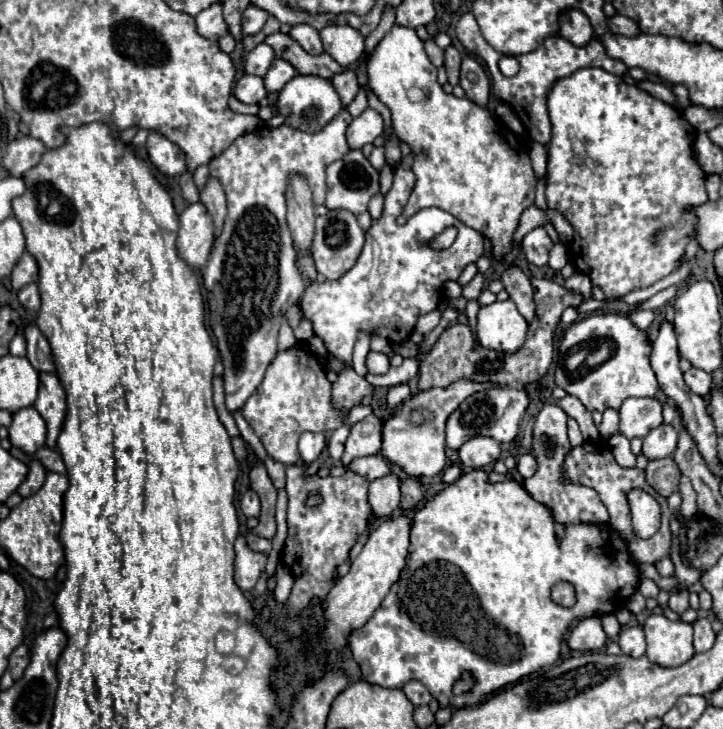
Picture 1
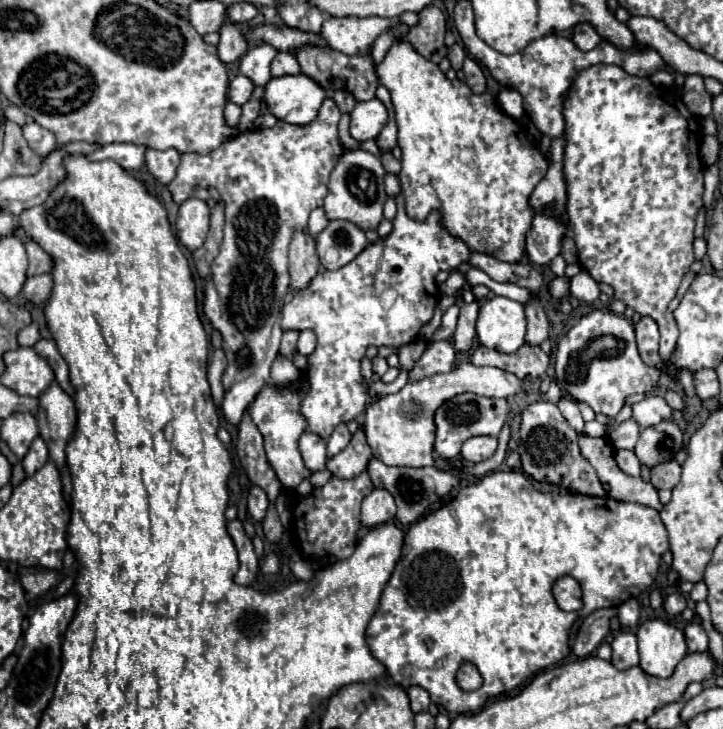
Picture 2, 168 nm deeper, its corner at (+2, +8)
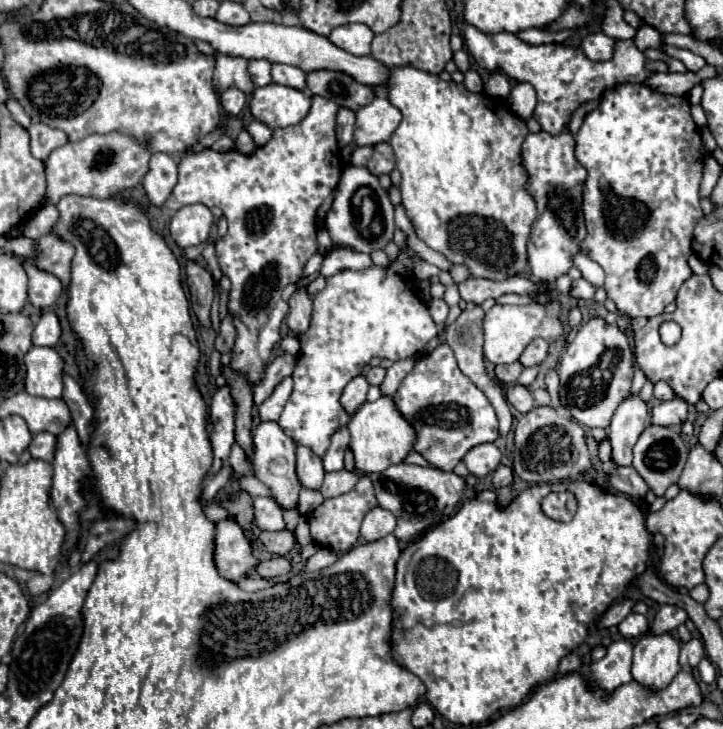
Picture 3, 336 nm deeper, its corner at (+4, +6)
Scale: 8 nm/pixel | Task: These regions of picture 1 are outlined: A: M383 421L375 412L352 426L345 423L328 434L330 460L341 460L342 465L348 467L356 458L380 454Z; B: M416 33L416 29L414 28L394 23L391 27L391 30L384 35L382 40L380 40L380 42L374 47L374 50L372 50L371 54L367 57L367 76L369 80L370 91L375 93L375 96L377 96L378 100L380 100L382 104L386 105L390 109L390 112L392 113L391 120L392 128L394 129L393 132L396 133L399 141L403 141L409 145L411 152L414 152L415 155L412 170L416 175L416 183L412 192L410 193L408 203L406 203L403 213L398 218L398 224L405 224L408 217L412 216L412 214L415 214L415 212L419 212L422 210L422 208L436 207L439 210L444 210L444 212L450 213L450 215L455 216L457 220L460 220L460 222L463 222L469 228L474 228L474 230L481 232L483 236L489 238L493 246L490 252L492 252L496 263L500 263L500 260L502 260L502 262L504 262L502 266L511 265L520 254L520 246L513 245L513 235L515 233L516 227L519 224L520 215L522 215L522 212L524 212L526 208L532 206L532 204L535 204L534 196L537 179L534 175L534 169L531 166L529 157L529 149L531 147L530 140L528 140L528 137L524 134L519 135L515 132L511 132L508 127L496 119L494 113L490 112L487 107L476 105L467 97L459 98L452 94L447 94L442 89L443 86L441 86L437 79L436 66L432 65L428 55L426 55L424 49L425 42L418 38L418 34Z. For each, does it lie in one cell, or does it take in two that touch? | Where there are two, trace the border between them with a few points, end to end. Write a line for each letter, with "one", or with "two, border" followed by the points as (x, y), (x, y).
A: two, border (351, 426), (345, 439), (344, 451), (340, 459)
B: one

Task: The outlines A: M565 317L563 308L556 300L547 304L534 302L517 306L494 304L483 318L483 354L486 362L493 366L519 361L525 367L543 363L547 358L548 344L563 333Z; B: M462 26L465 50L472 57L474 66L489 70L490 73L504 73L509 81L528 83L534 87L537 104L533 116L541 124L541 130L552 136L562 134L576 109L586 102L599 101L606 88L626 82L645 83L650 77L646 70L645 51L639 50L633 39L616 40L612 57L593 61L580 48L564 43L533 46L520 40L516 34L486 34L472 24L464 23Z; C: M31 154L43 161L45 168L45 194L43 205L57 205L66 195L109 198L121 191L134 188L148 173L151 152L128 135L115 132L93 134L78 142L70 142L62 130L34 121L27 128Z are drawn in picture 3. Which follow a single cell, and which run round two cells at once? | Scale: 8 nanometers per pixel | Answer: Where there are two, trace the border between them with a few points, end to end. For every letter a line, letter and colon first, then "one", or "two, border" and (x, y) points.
A: two, border (549, 342), (543, 337), (535, 337), (523, 349), (519, 355), (519, 360)
B: one
C: two, border (69, 141), (59, 145), (45, 161)

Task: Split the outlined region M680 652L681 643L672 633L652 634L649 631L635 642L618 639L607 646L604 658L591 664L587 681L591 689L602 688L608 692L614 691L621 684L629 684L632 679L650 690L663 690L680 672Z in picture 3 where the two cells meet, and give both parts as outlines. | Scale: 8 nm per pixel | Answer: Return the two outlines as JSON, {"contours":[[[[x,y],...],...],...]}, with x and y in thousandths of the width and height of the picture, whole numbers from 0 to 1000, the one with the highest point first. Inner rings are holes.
{"contours":[[[[929,868],[889,870],[876,885],[876,931],[899,947],[917,947],[941,922],[941,894],[942,882]]],[[[860,875],[840,886],[835,903],[817,911],[812,927],[817,945],[833,944],[844,949],[859,938],[874,936],[876,885],[877,881]]]]}

